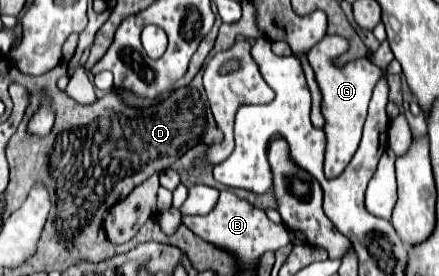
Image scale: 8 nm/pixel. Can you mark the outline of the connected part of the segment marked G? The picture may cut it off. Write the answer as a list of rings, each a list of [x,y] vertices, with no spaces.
[[[325,35],[311,51],[309,51],[309,65],[315,71],[317,83],[323,93],[323,117],[325,117],[325,135],[327,135],[327,151],[325,151],[325,175],[327,177],[337,177],[347,163],[351,161],[353,153],[357,151],[359,139],[363,125],[365,123],[369,99],[371,99],[373,89],[377,81],[383,77],[383,69],[371,63],[369,59],[357,59],[351,61],[345,67],[335,67],[333,59],[339,55],[337,53],[337,35]]]

